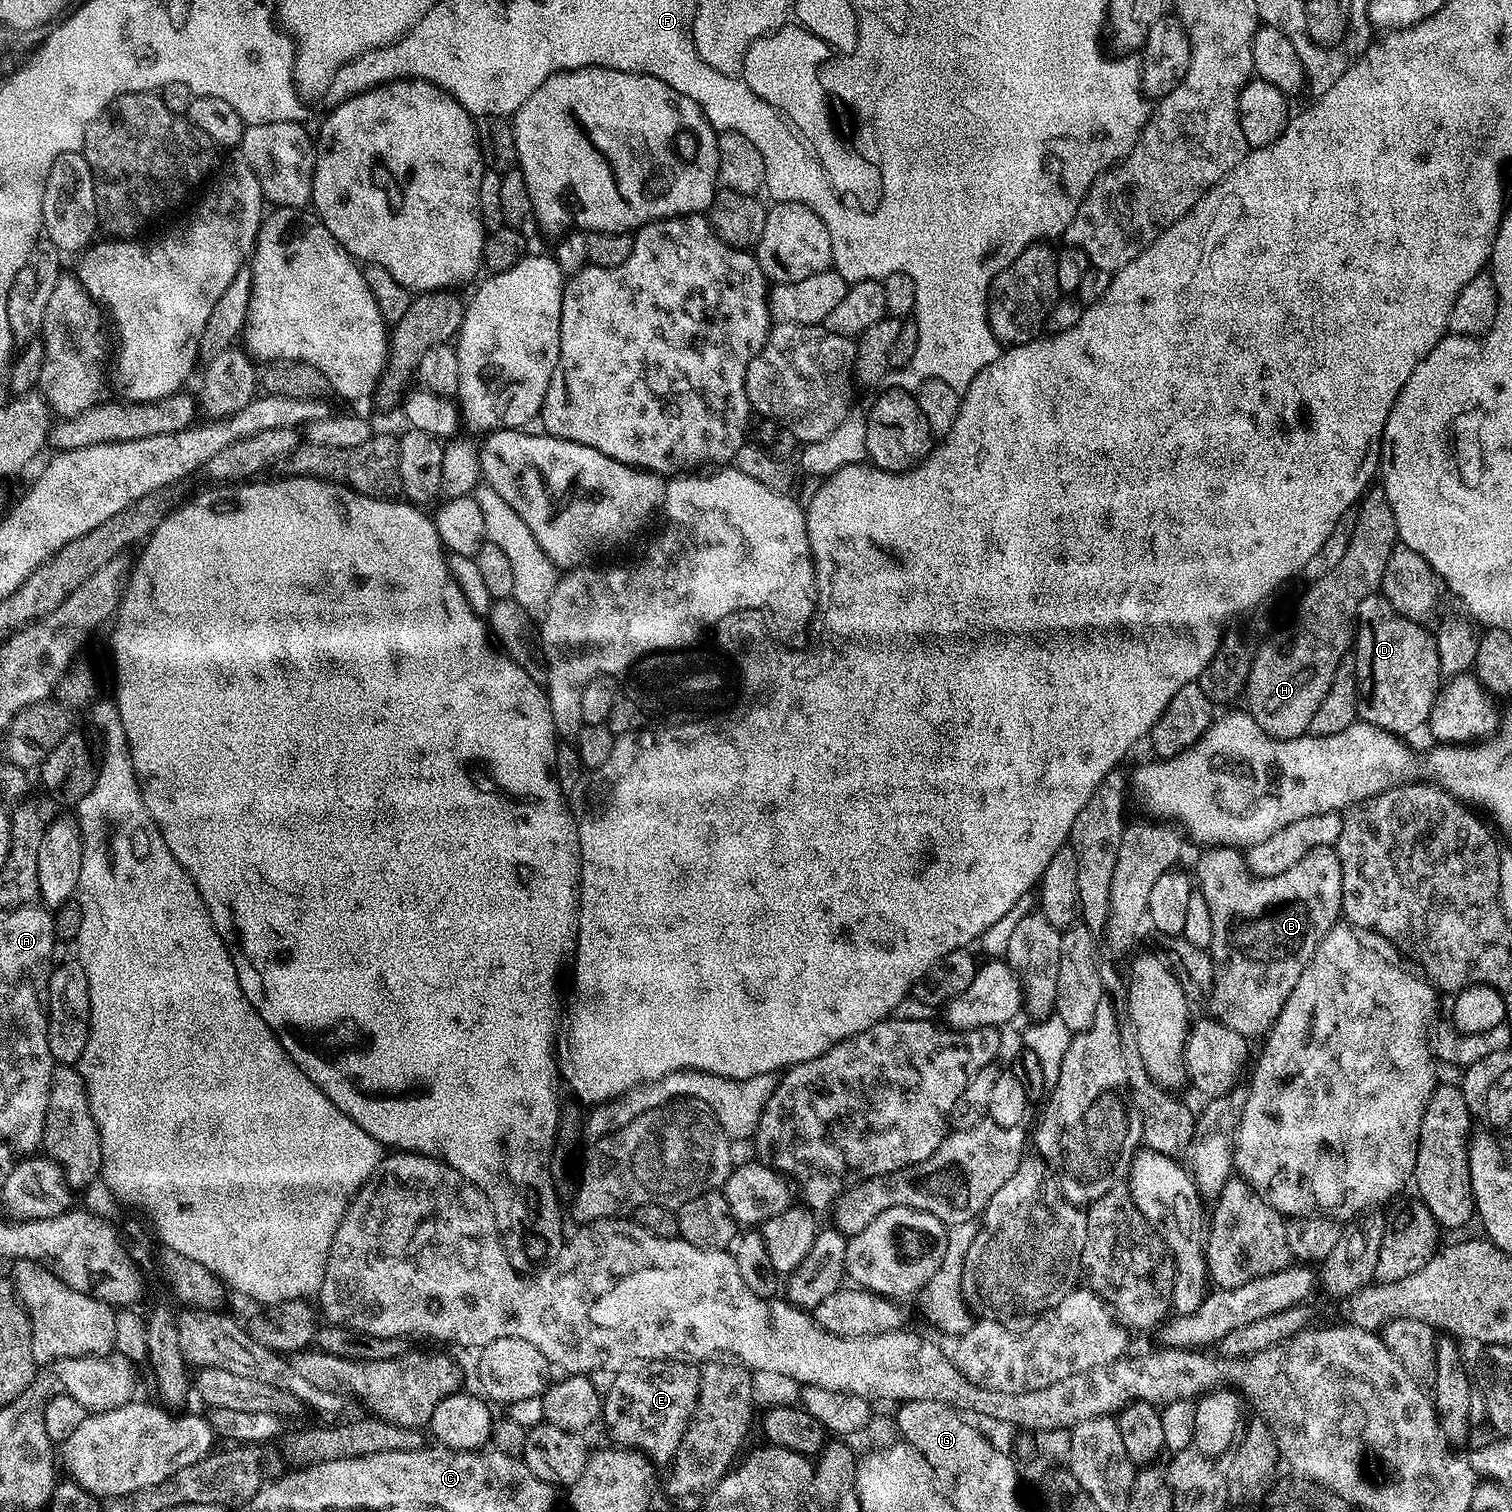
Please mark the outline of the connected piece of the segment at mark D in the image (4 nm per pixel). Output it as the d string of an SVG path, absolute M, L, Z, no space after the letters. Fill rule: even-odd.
M1383 594L1362 598L1362 606L1358 606L1358 627L1354 633L1354 663L1356 691L1360 694L1356 715L1363 723L1377 724L1397 734L1420 727L1423 729L1429 723L1431 708L1436 705L1436 695L1441 689L1442 673L1436 637L1424 627L1421 621L1398 614Z

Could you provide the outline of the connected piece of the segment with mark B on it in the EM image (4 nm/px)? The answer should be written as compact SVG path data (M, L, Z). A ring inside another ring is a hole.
M1208 846L1203 849L1196 864L1194 880L1198 890L1210 906L1210 918L1214 922L1214 938L1211 954L1214 970L1212 994L1206 1001L1211 1019L1225 1024L1230 1030L1251 1034L1271 1032L1286 998L1298 986L1302 970L1308 968L1316 945L1323 936L1336 927L1342 916L1342 870L1340 854L1335 847L1325 846L1310 850L1290 870L1282 870L1277 876L1254 876L1248 870L1245 853L1240 848Z

